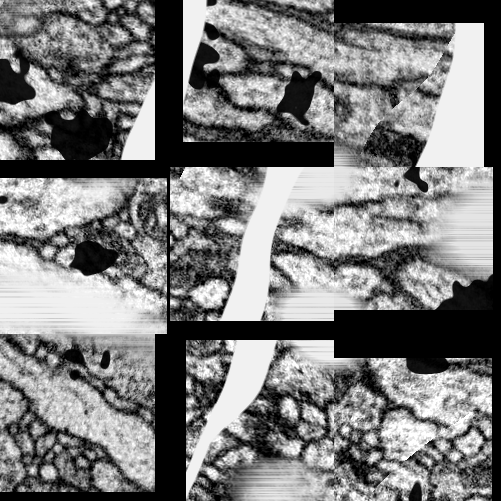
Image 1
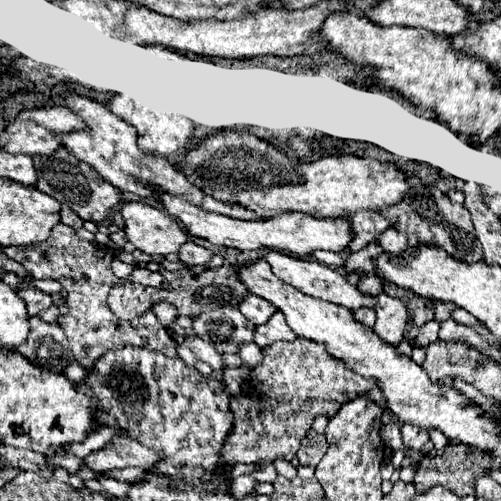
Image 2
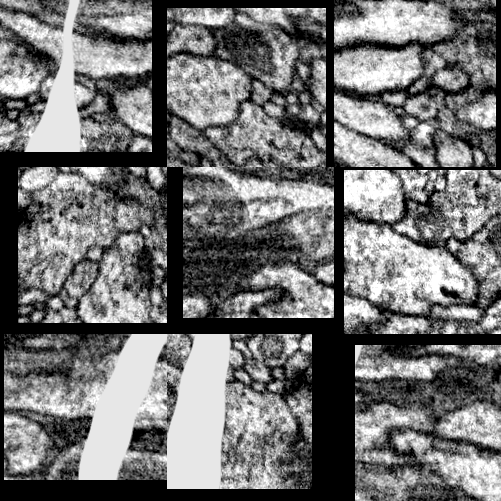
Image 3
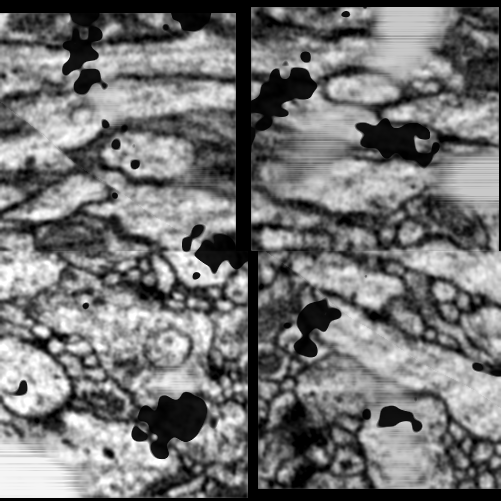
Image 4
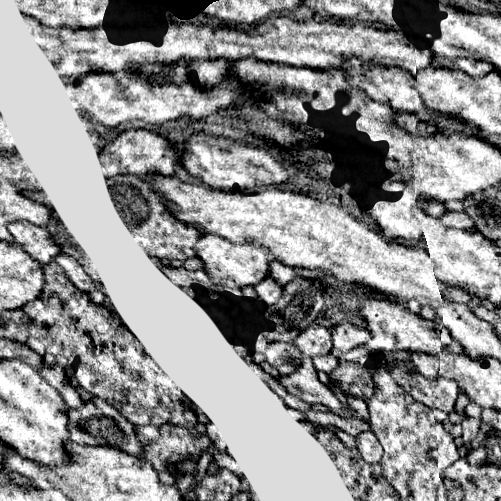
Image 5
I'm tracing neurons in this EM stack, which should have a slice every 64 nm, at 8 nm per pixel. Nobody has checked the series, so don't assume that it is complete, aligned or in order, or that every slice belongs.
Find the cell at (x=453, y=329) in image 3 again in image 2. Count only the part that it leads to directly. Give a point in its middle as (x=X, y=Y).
(x=71, y=463)

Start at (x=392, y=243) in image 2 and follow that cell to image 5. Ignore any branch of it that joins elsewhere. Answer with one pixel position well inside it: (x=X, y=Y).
(x=464, y=221)

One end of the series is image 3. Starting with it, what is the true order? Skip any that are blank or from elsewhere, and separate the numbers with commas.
3, 2, 4, 1, 5

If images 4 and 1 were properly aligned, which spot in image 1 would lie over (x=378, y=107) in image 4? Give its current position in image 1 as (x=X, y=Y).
(x=230, y=81)

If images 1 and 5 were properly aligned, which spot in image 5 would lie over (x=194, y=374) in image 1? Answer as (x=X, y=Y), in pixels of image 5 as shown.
(x=282, y=392)

